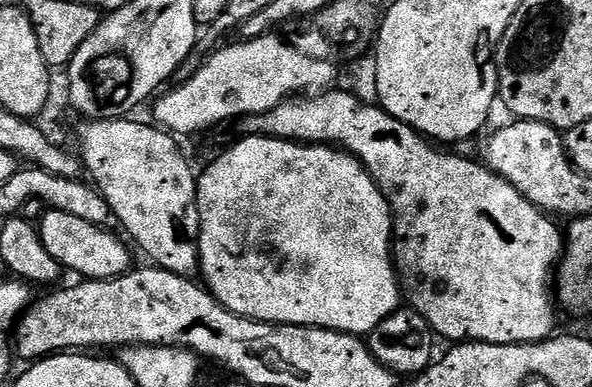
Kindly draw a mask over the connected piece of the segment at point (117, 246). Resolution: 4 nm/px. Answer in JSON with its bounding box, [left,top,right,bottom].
[36,207,131,281]

